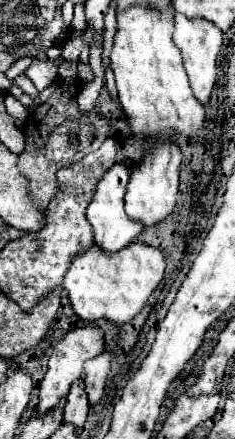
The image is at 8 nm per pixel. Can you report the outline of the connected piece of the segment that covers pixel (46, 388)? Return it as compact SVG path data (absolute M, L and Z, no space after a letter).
M84 325L84 327L74 327L52 351L50 359L48 359L48 371L44 375L44 379L40 381L40 401L36 407L38 415L46 415L46 411L50 411L50 407L56 407L60 401L66 399L70 387L80 381L84 377L84 363L88 359L98 357L104 351L104 333L102 329L94 327L94 325Z

